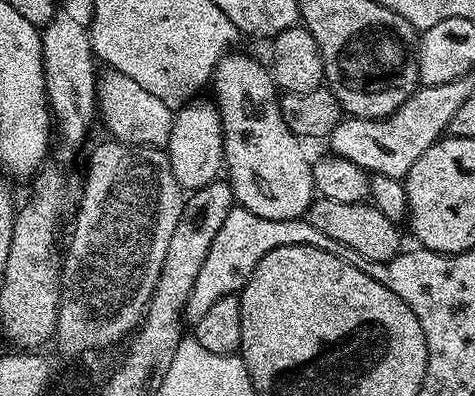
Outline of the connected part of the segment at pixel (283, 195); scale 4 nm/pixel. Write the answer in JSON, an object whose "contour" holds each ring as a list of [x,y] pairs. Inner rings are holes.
{"contour":[[[229,52],[220,59],[216,71],[212,74],[210,90],[213,90],[214,101],[220,110],[220,119],[224,128],[224,164],[226,178],[231,183],[235,201],[254,216],[262,216],[266,220],[286,220],[287,218],[304,218],[308,207],[314,201],[312,185],[313,163],[304,155],[305,143],[297,138],[290,128],[286,128],[286,120],[282,116],[280,94],[272,80],[269,67],[255,62],[248,54]]]}

